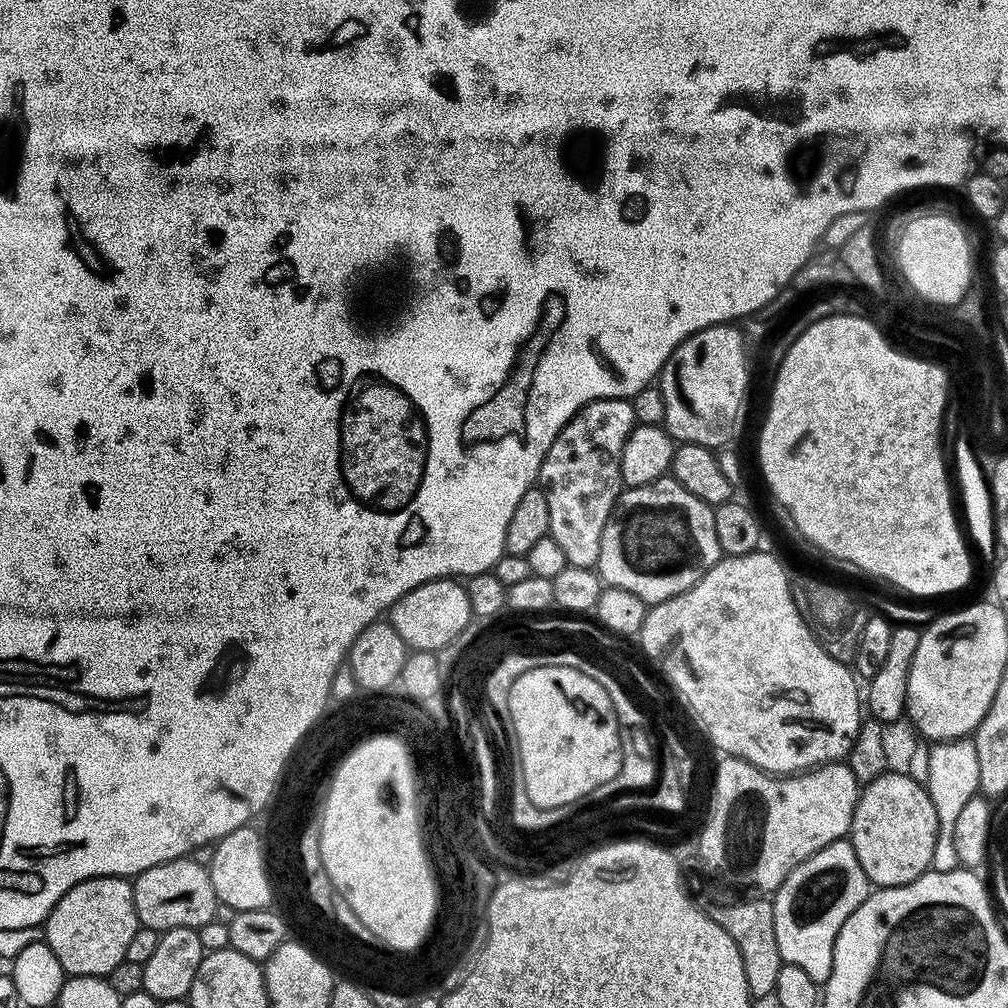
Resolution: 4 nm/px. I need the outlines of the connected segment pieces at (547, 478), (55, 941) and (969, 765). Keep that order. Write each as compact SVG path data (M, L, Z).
M631 399L592 400L568 419L568 425L554 438L550 450L546 450L538 487L546 494L550 506L548 535L562 546L569 565L596 568L606 522L612 517L622 491L622 450L636 425Z
M95 876L89 880L78 882L69 892L52 907L47 920L42 925L43 939L54 950L58 962L68 976L103 976L107 977L118 962L124 960L126 946L130 946L130 938L142 927L136 916L134 894L131 883L122 876Z
M973 739L937 741L930 747L930 767L926 787L934 802L935 814L938 815L938 840L935 842L933 871L948 873L959 867L959 861L954 846L954 825L961 810L974 795L979 793L980 775L978 774L978 752Z

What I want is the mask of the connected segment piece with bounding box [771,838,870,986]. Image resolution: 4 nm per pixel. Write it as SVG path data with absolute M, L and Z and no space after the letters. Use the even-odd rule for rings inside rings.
M851 839L836 840L832 844L827 844L822 850L818 850L810 858L806 858L806 862L802 862L788 875L782 882L782 886L777 888L771 897L772 909L774 910L774 935L778 937L778 954L782 954L785 964L793 964L798 966L798 970L803 970L809 978L814 978L814 982L818 986L827 984L830 978L830 970L834 966L834 942L838 938L838 930L842 930L842 922L846 922L846 918L850 918L850 914L854 914L854 910L858 910L858 906L862 906L862 902L866 902L870 891L870 881L866 870L862 870L862 862L858 862L858 854L854 854L854 846Z

